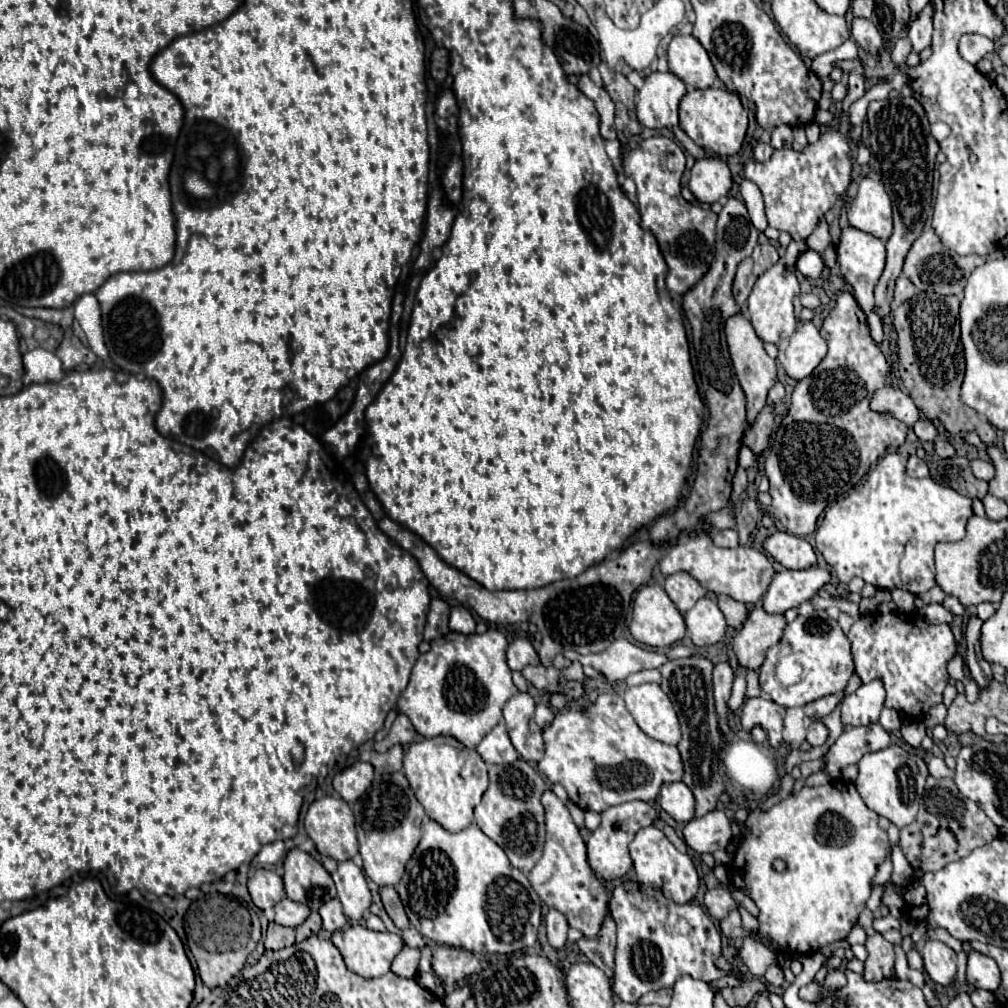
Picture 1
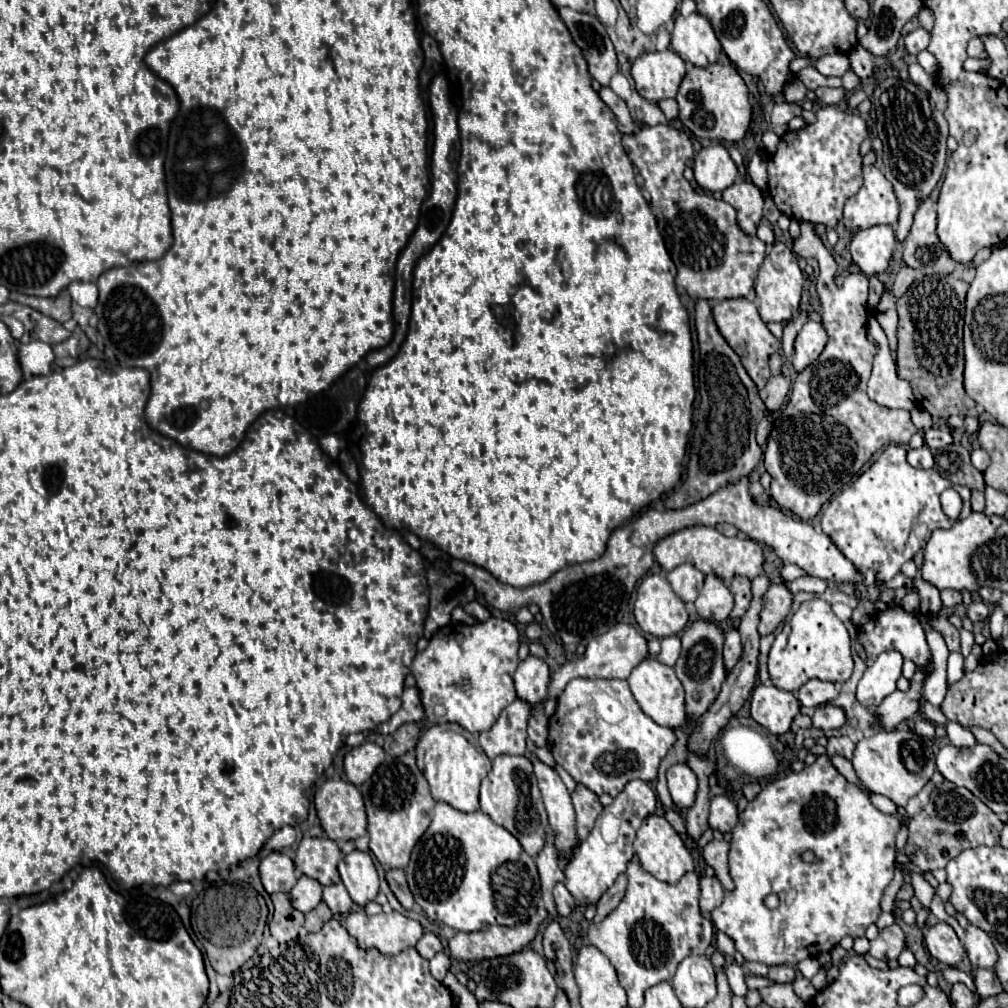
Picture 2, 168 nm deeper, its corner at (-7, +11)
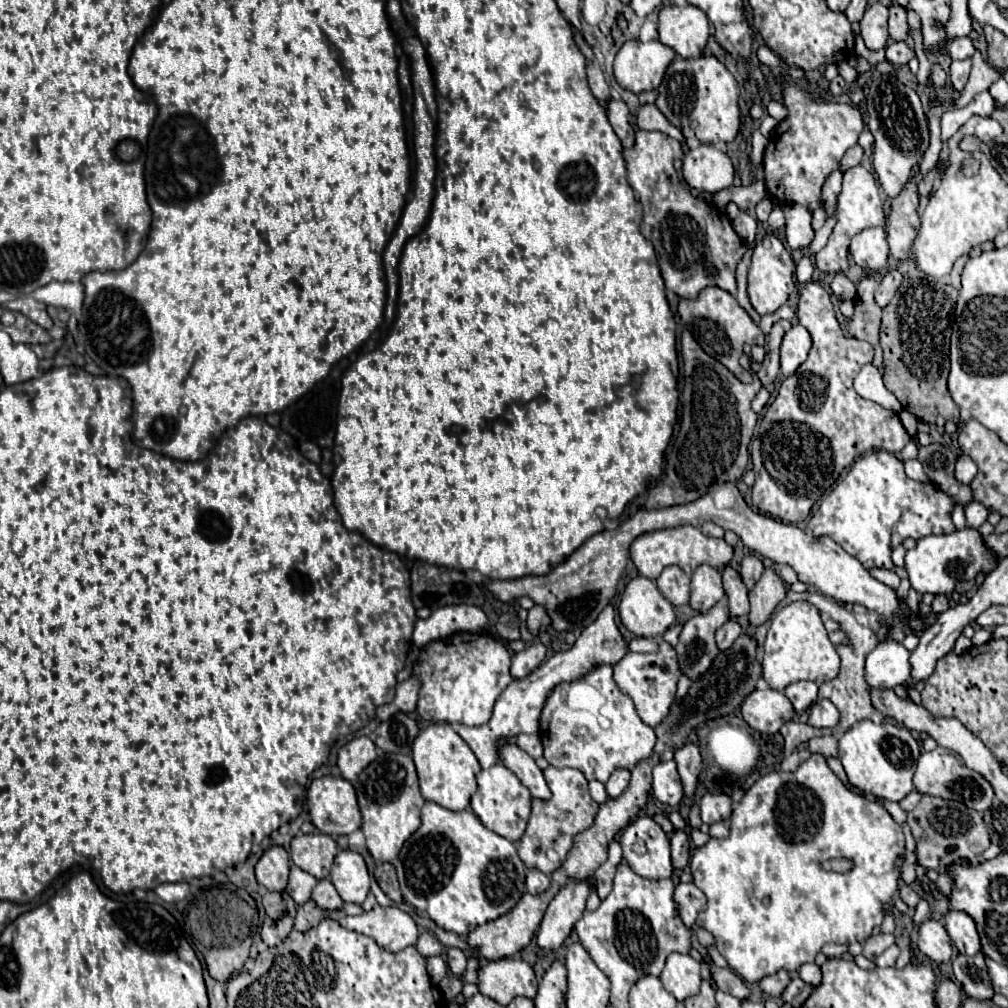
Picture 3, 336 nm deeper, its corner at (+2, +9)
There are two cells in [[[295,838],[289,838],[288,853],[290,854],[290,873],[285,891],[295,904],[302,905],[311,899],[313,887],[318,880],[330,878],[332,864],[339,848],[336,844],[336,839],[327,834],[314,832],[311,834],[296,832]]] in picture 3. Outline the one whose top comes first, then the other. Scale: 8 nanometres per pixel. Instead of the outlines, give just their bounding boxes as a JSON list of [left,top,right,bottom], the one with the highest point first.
[[288,832,339,880],[285,864,317,905]]

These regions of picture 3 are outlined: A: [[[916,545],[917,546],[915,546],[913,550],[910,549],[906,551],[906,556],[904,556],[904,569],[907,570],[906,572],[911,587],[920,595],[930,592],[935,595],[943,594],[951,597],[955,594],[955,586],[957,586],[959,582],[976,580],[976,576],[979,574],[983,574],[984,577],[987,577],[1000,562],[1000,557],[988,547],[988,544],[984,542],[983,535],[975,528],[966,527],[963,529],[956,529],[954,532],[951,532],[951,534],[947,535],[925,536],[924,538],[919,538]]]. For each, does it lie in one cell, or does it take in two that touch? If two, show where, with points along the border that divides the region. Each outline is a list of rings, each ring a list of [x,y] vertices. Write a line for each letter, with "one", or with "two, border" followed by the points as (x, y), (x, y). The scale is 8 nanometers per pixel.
A: one

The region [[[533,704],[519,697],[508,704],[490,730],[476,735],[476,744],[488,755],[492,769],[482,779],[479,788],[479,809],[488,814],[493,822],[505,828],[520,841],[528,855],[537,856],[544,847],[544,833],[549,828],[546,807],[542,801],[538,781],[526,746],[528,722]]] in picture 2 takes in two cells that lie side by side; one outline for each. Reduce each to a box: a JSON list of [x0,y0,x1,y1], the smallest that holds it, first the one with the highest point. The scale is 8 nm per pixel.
[[476,697,532,761],[479,754,549,857]]

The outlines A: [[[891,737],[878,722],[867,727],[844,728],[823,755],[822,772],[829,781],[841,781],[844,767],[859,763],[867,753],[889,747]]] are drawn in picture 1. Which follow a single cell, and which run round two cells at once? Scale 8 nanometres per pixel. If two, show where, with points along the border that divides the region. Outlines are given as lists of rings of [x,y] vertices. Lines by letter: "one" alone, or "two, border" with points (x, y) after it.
A: one

